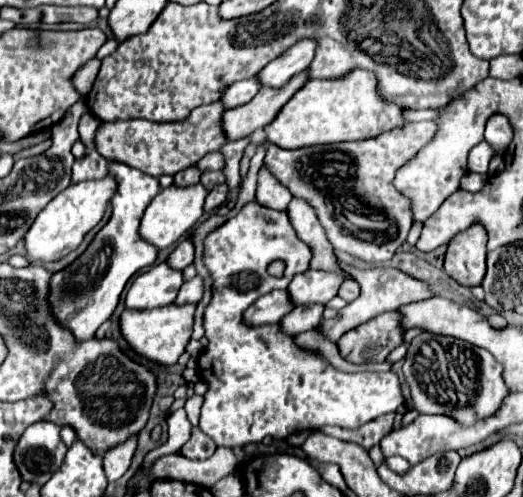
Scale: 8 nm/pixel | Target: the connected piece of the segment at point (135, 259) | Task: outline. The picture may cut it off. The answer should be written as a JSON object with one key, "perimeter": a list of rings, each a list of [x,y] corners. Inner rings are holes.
{"perimeter":[[[109,162],[109,174],[117,182],[117,190],[111,198],[111,218],[109,222],[95,234],[87,250],[71,262],[67,268],[55,272],[49,280],[49,306],[53,318],[71,330],[77,342],[91,340],[97,332],[97,328],[113,314],[113,310],[119,304],[119,296],[127,284],[127,280],[151,266],[157,258],[157,248],[143,242],[137,234],[139,220],[149,206],[149,202],[159,194],[161,186],[155,176],[143,174],[141,170],[135,170],[123,162]],[[75,300],[83,300],[79,306]]]}

